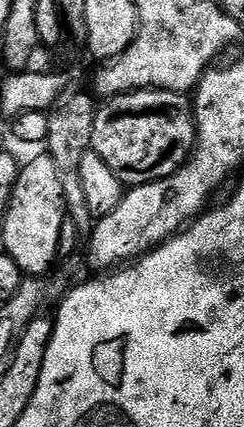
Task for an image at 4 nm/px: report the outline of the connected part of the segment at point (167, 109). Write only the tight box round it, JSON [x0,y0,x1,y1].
[91,91,198,188]

